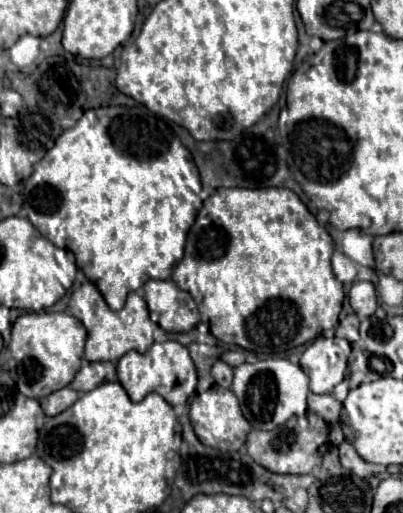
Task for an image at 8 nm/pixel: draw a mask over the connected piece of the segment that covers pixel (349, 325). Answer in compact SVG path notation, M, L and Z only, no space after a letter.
M348 314L344 320L340 320L340 324L336 328L336 336L338 338L346 338L352 344L358 338L358 326L360 326L358 316L356 314Z

